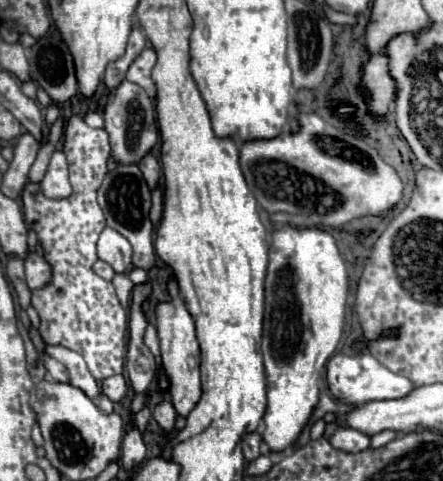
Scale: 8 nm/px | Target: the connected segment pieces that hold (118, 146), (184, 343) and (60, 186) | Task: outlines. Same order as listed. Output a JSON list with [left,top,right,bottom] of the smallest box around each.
[[104,81,158,163],[156,277,200,415],[40,151,72,199]]

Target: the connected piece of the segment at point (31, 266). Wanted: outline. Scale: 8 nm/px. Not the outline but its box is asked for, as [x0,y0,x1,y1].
[24,253,50,289]

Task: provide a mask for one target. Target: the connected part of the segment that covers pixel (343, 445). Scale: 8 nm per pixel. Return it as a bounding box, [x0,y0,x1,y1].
[330,427,370,453]

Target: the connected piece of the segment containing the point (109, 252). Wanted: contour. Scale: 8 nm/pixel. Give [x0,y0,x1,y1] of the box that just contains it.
[98,227,132,273]

